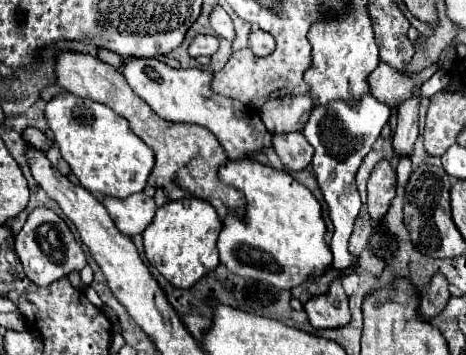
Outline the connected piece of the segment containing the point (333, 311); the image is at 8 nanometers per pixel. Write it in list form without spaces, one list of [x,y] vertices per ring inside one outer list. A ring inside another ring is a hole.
[[[335,279],[325,295],[317,295],[305,303],[305,311],[315,329],[337,329],[349,323],[351,313],[341,279]]]

